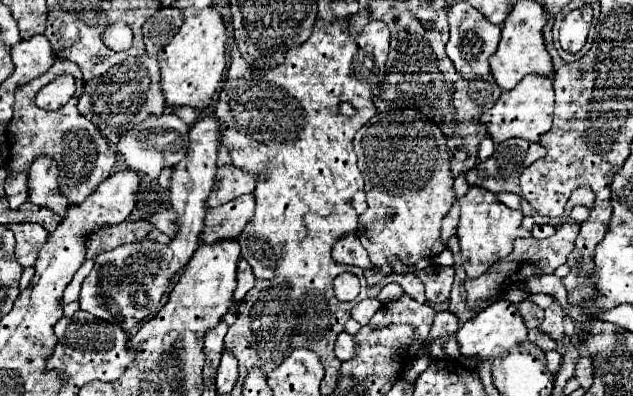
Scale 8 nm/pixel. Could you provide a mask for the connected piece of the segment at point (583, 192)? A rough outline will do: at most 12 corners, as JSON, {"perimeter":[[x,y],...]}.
{"perimeter":[[587,186],[573,191],[562,217],[569,218],[577,205],[593,207],[595,195]]}

